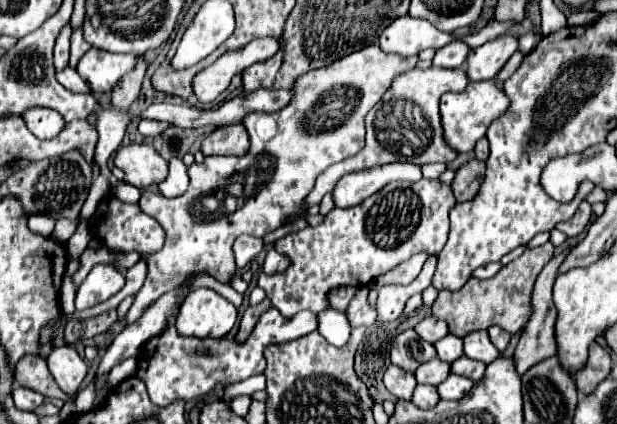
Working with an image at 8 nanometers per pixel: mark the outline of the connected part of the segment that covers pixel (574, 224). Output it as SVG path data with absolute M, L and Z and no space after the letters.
M583 201L579 205L579 209L575 211L575 215L569 221L561 221L557 225L557 229L563 231L567 237L577 237L585 229L585 225L589 223L589 219L591 219L591 205L587 201Z

